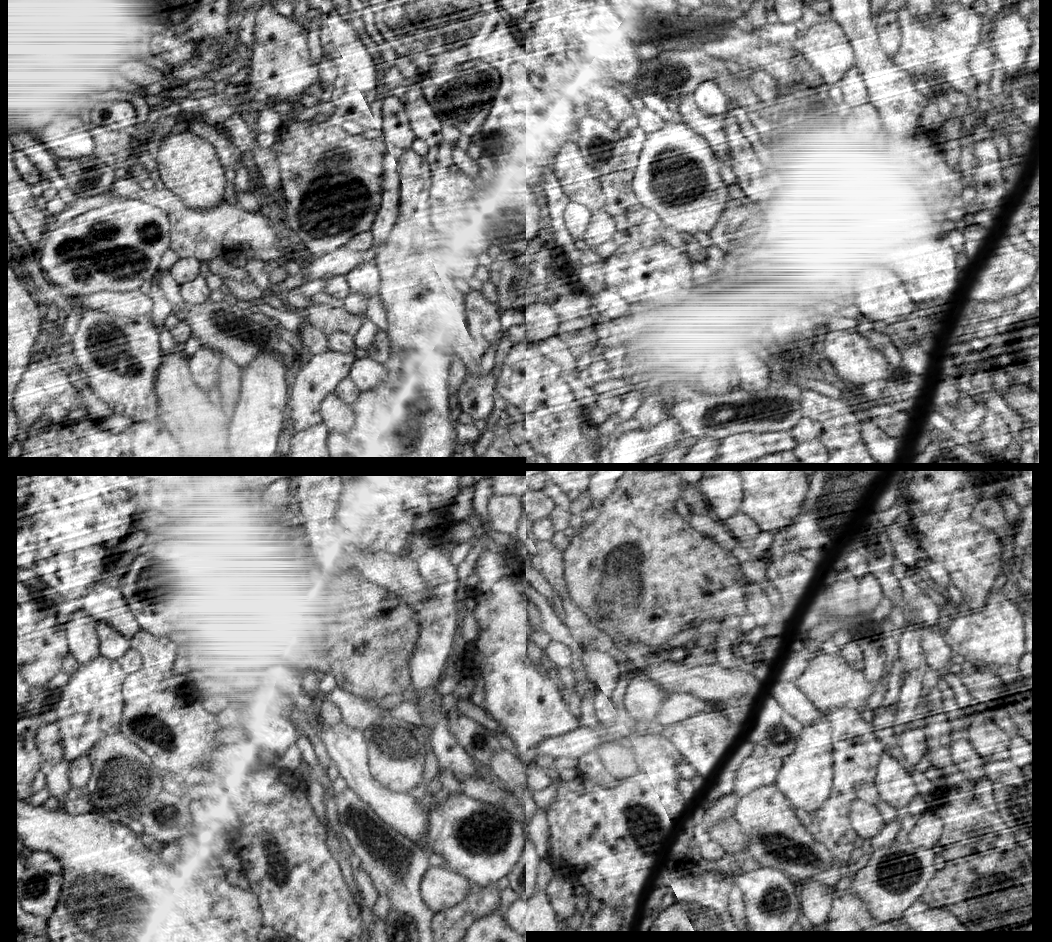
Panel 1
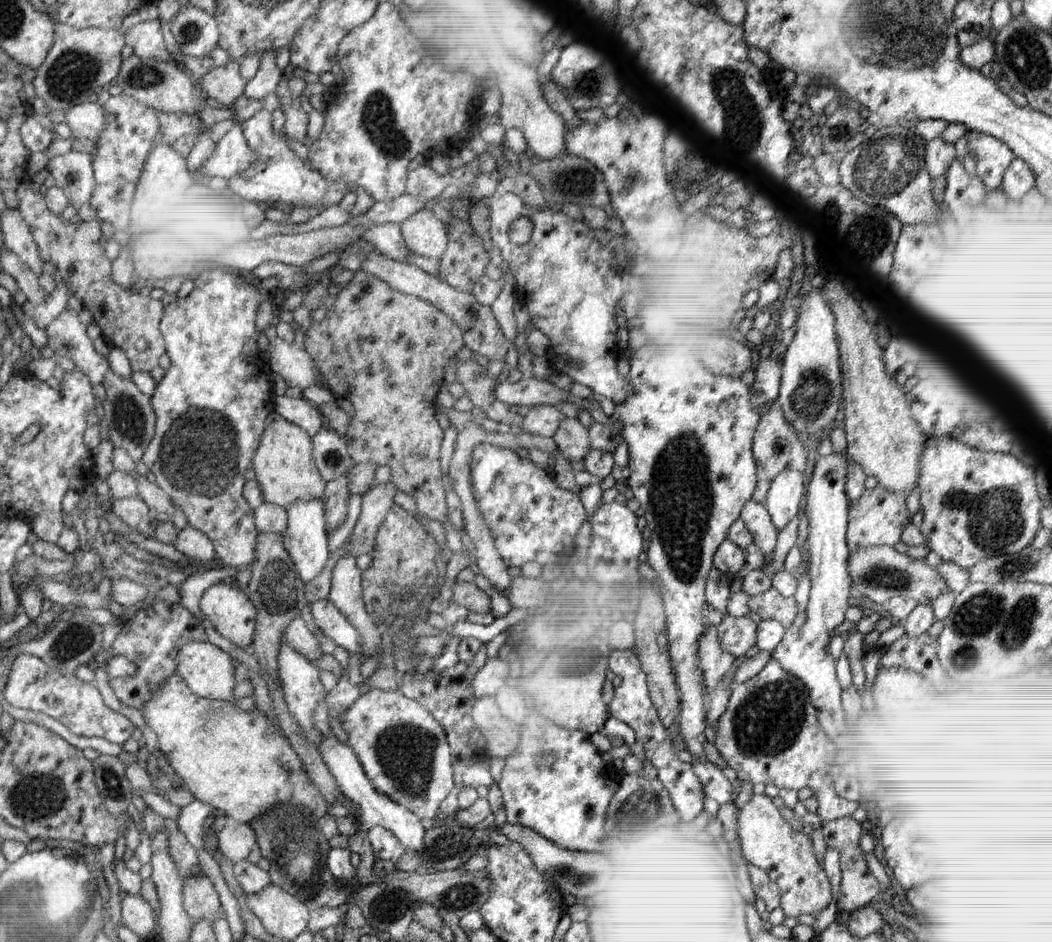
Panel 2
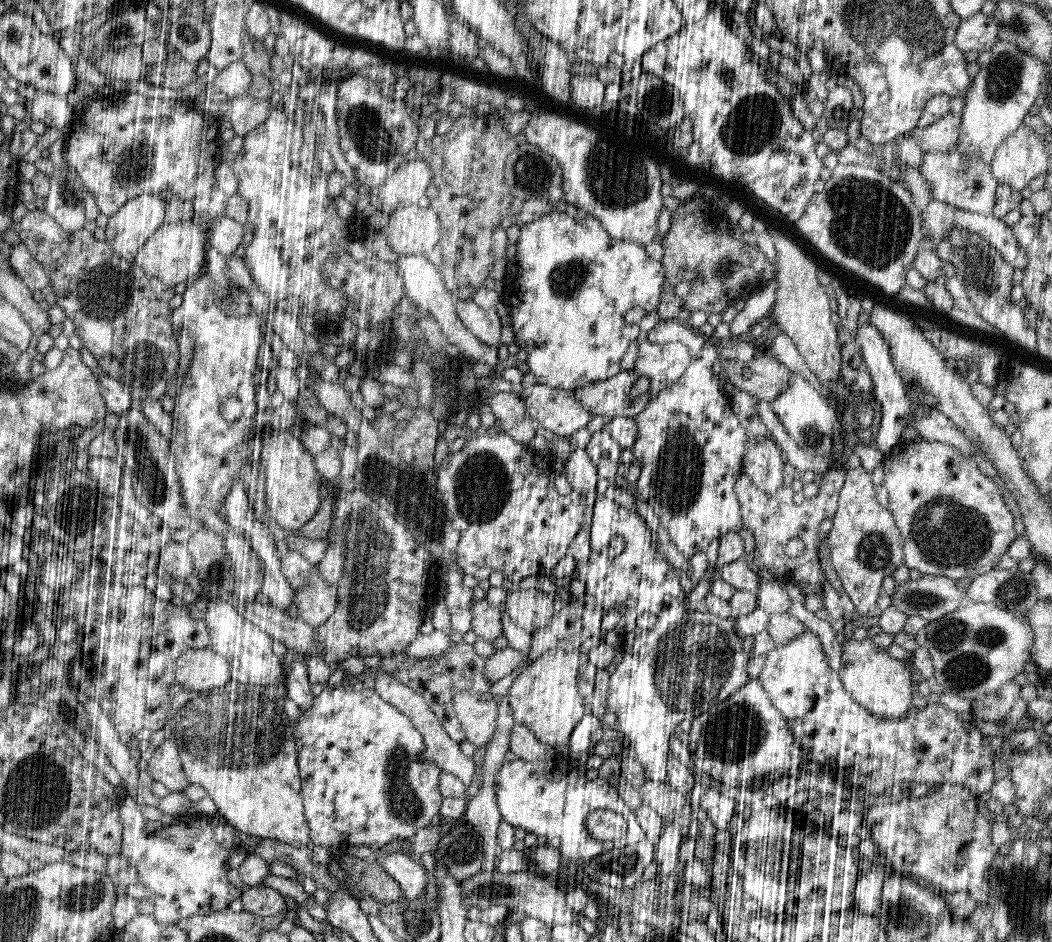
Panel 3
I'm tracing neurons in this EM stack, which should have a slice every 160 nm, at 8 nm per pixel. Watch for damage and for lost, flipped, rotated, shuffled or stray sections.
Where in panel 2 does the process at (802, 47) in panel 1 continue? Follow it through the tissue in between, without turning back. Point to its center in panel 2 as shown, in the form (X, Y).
(286, 918)

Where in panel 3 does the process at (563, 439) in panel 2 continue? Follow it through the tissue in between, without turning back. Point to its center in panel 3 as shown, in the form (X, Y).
(580, 469)

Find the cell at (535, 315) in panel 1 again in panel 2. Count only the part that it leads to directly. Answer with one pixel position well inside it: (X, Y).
(525, 594)

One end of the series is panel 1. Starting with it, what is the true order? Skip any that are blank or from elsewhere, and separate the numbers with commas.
1, 2, 3

